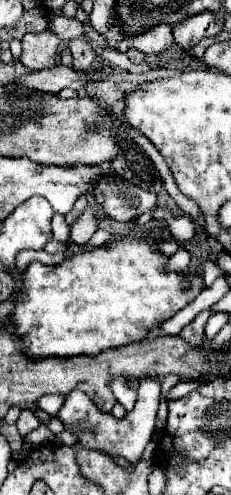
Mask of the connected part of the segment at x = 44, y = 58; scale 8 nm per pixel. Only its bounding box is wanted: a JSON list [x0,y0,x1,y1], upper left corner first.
[21,31,61,71]

